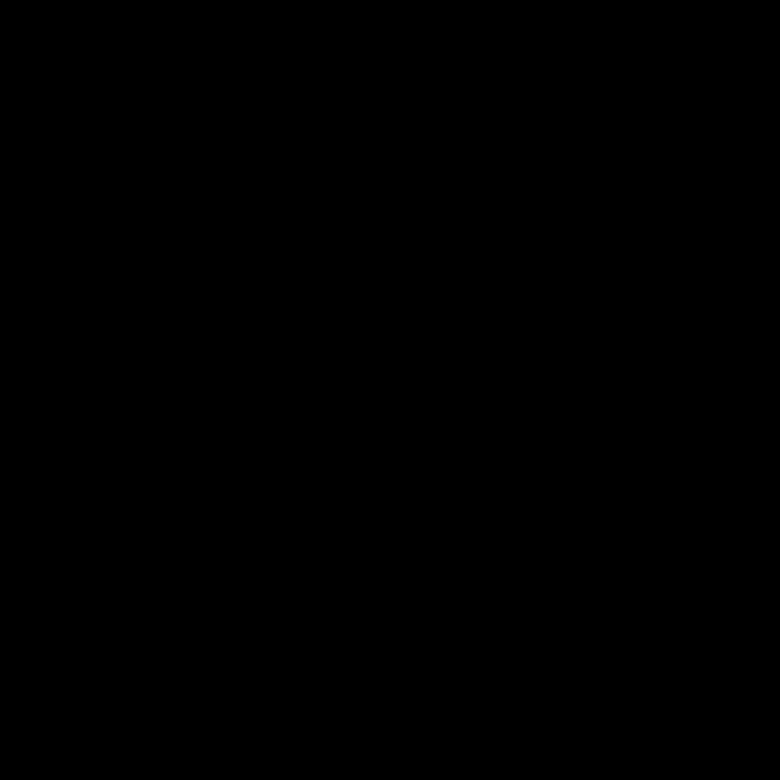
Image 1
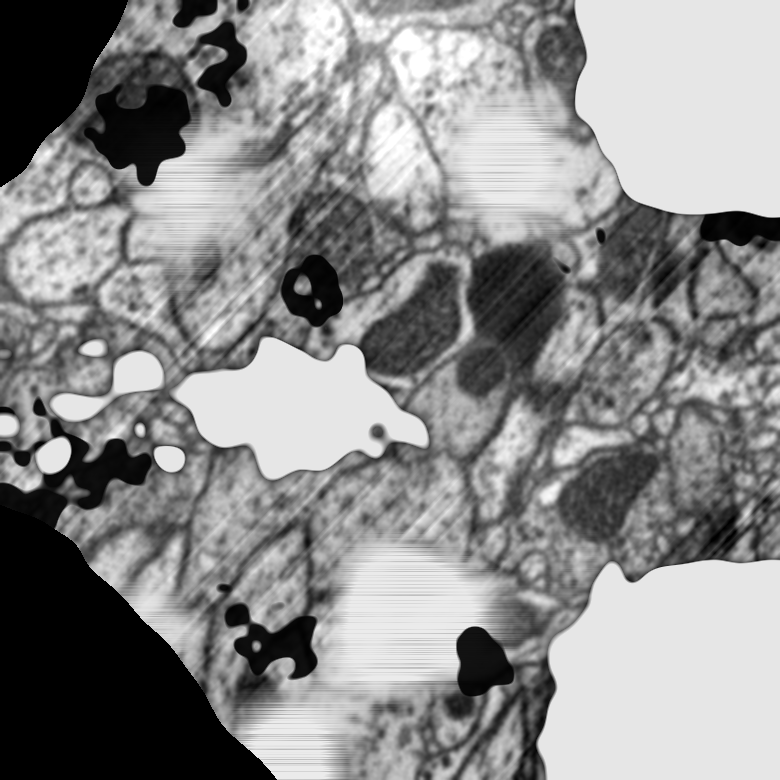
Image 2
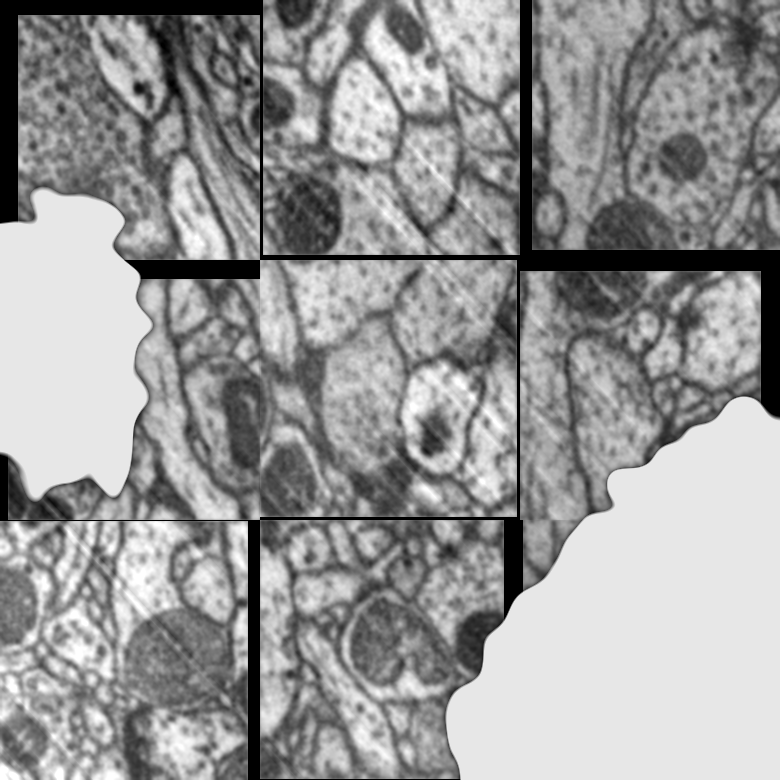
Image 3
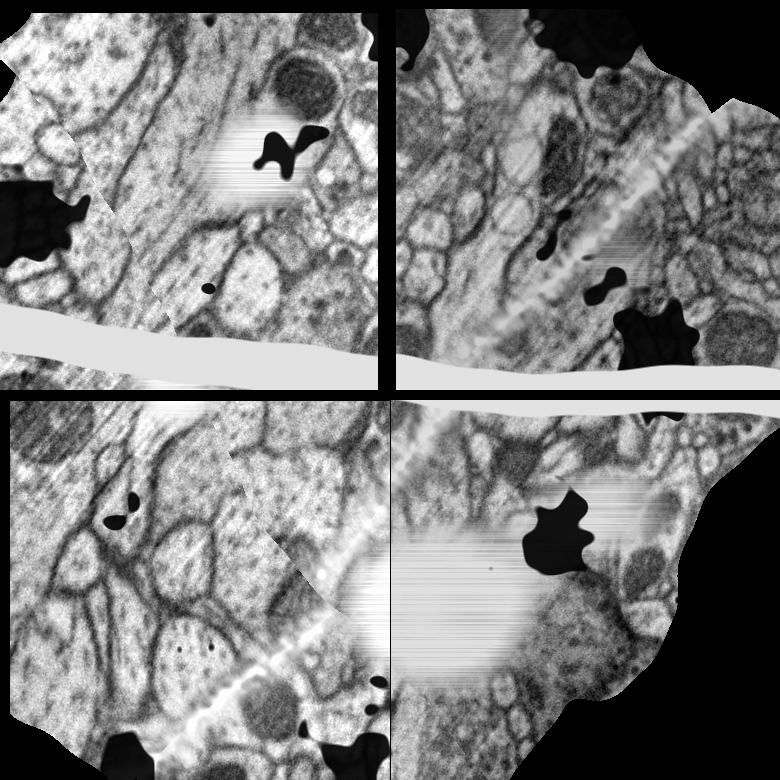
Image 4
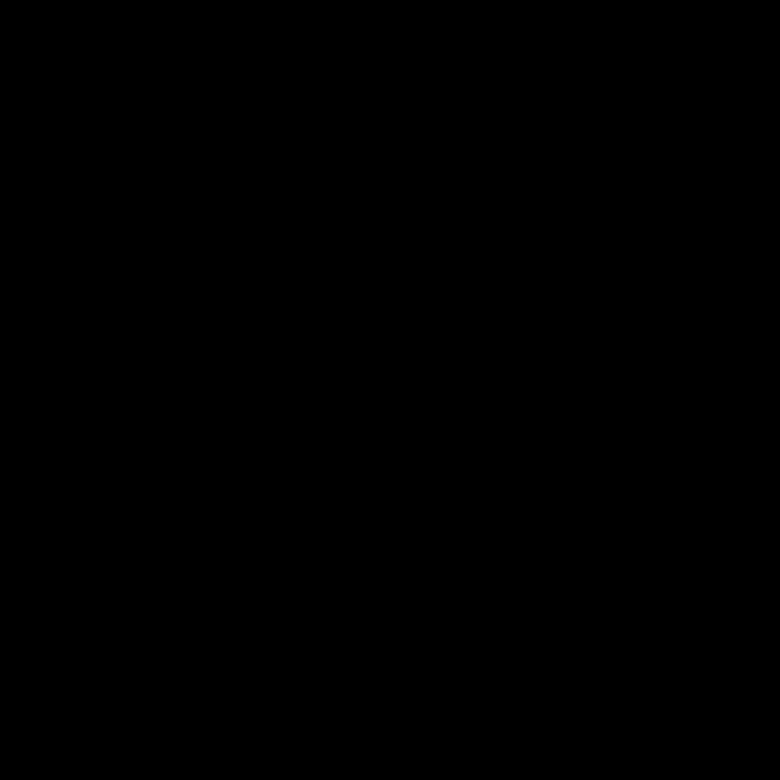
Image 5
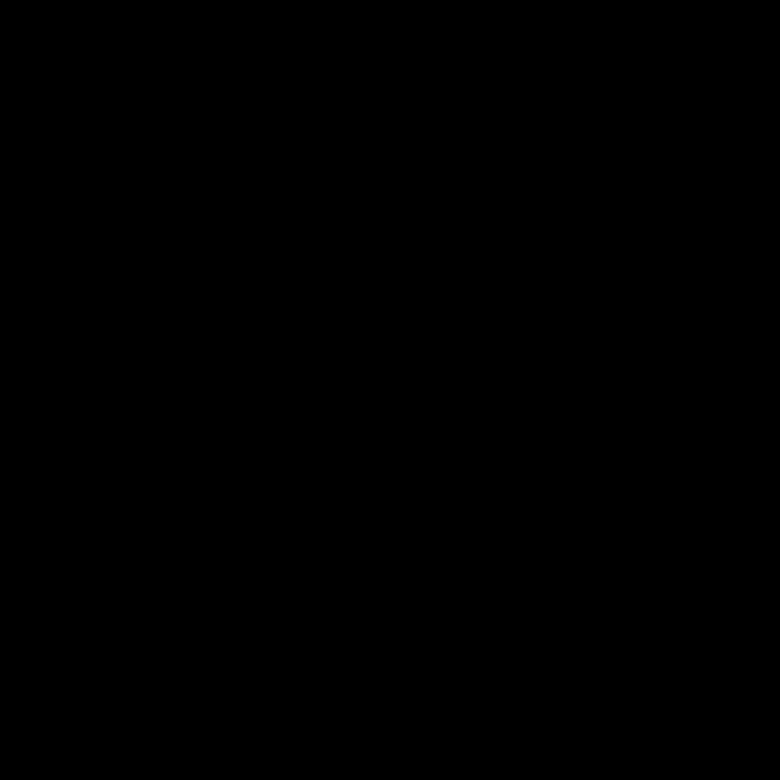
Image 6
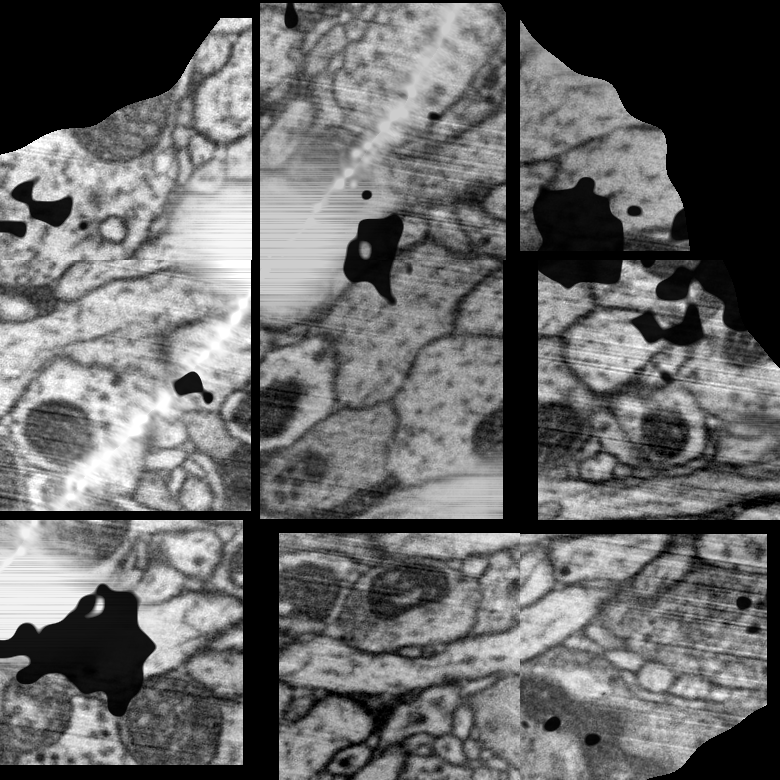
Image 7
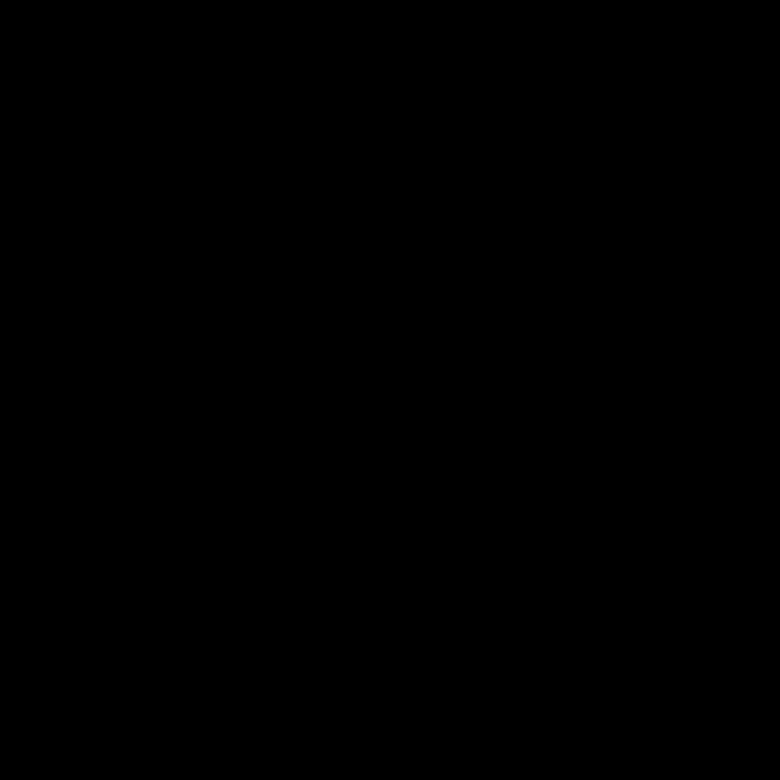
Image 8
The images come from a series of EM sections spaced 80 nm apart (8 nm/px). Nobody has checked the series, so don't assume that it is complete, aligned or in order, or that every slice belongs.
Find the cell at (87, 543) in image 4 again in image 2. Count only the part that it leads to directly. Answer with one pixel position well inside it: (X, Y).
(153, 585)

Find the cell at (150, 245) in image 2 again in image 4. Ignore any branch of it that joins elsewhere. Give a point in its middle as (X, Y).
(22, 266)

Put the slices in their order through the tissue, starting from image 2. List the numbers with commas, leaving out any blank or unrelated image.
2, 7, 3, 4

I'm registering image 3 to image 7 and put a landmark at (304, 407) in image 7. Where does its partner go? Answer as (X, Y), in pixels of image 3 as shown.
(420, 383)

